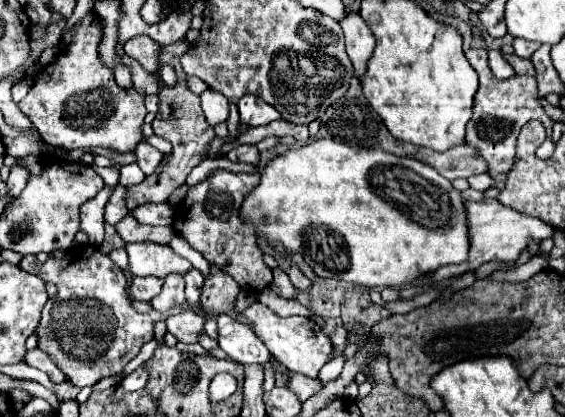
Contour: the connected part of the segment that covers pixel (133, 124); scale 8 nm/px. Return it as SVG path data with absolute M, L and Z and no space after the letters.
M84 17L66 53L62 49L48 67L40 69L28 95L18 103L20 111L36 125L44 143L52 147L66 151L104 147L126 153L142 139L142 123L146 117L144 97L134 89L122 91L116 85L114 73L98 61L98 43L100 19Z

